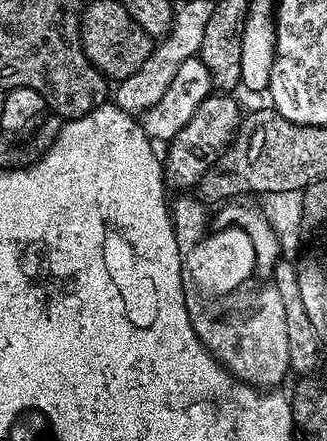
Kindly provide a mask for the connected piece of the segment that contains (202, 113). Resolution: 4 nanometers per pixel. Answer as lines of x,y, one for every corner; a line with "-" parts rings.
212,92
203,101
201,108
197,108
189,124
185,124
185,128
181,128
177,136
173,136
170,142
166,143
165,178
172,187
173,185
198,187
201,176
205,176
207,169
235,139
235,133
239,130
241,113
239,114
239,106
231,97
232,95
227,92

